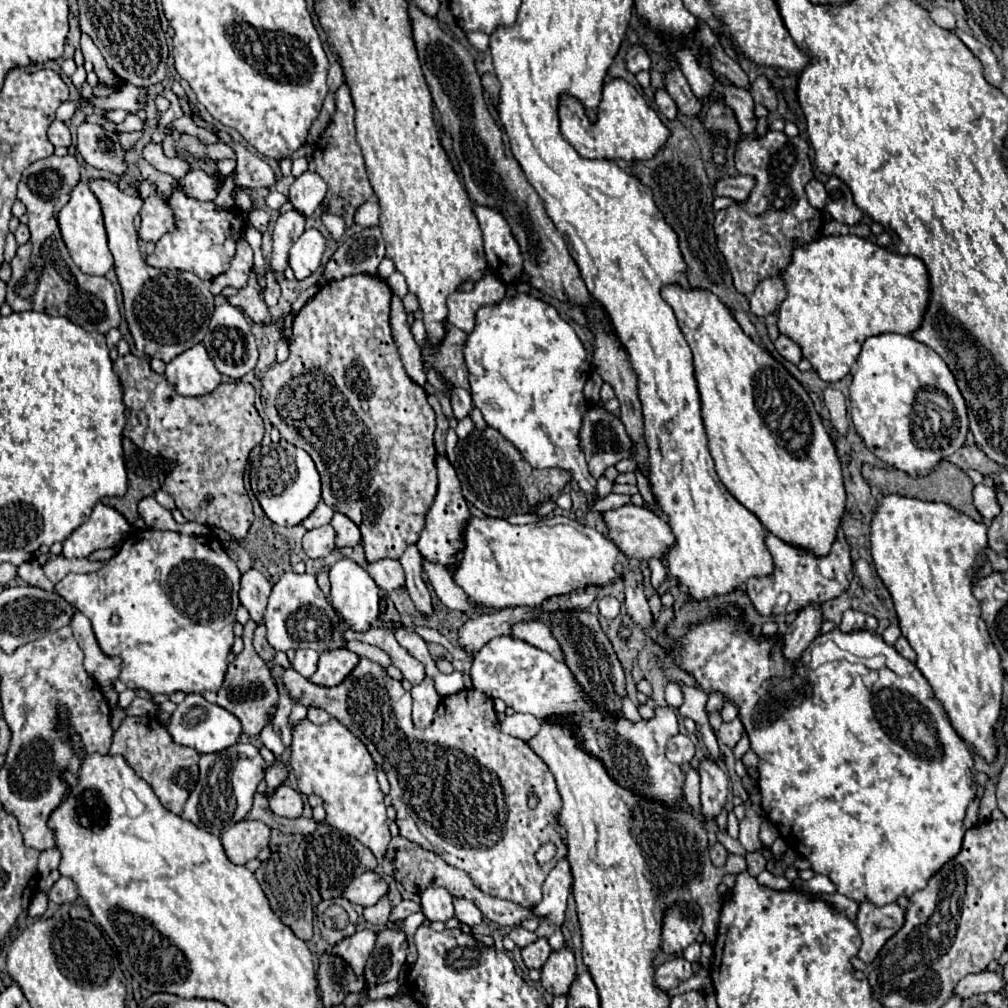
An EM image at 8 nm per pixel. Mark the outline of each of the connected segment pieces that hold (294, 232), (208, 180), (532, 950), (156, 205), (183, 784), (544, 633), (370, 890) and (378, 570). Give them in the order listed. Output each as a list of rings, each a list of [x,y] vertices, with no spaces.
[[[289,210],[277,218],[273,230],[273,256],[269,264],[271,272],[279,274],[285,272],[285,268],[289,266],[289,248],[301,236],[303,230],[305,230],[305,216],[301,216],[301,212],[297,210]]]
[[[191,170],[187,176],[179,180],[179,185],[187,196],[197,200],[213,200],[219,192],[219,178],[209,176],[203,170]]]
[[[539,938],[537,942],[533,942],[533,944],[529,944],[529,946],[525,946],[521,950],[525,966],[527,968],[535,968],[535,970],[539,970],[547,962],[549,954],[551,954],[551,948],[549,948],[549,944],[547,944],[545,938]]]
[[[161,196],[145,198],[145,204],[141,208],[139,238],[143,242],[157,242],[171,228],[175,228],[175,218],[165,200],[161,200]]]
[[[129,716],[121,722],[119,730],[113,736],[111,754],[121,754],[133,766],[133,770],[151,784],[161,804],[175,814],[183,812],[185,800],[189,798],[195,782],[199,778],[199,752],[193,748],[185,748],[169,736],[167,728],[155,716]]]
[[[533,620],[533,622],[517,622],[511,626],[513,636],[519,640],[525,640],[545,652],[549,652],[551,656],[557,656],[557,660],[563,660],[565,654],[561,652],[561,646],[557,642],[557,638],[553,636],[553,632],[541,622],[541,620]]]
[[[363,872],[357,880],[351,882],[351,886],[345,890],[343,896],[353,904],[373,906],[387,894],[389,884],[377,872]]]
[[[377,560],[365,564],[367,574],[377,582],[385,592],[393,592],[405,584],[405,574],[399,560]]]

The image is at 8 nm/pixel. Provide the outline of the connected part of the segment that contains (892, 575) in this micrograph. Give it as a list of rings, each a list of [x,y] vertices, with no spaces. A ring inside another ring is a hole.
[[[885,496],[879,506],[877,506],[877,514],[871,522],[871,554],[873,554],[873,560],[875,560],[875,566],[877,566],[877,574],[879,578],[883,580],[883,584],[887,586],[893,602],[895,602],[895,610],[897,610],[897,618],[899,618],[899,628],[903,632],[903,636],[909,640],[911,648],[917,652],[917,660],[915,660],[915,666],[921,670],[921,674],[927,678],[931,690],[933,690],[933,696],[937,702],[943,704],[949,720],[951,720],[951,726],[955,728],[955,732],[969,744],[975,748],[975,752],[985,760],[985,762],[993,762],[995,756],[997,756],[997,744],[995,744],[995,728],[997,728],[997,722],[999,722],[999,716],[1001,716],[1001,710],[1003,710],[1003,678],[1005,678],[1005,672],[1001,668],[1001,658],[999,658],[999,652],[995,650],[989,634],[987,634],[987,624],[981,620],[981,610],[979,610],[979,604],[977,604],[977,598],[973,596],[971,592],[971,584],[973,584],[973,570],[983,566],[983,562],[987,560],[985,558],[985,546],[987,546],[987,524],[985,522],[975,522],[973,518],[965,516],[963,512],[957,512],[955,508],[949,508],[947,504],[937,504],[937,502],[921,502],[921,500],[915,500],[915,498],[905,498],[905,496]]]

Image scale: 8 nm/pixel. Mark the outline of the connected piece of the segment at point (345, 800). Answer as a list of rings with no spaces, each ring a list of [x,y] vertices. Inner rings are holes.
[[[335,718],[321,726],[303,720],[293,730],[291,768],[295,770],[299,790],[305,796],[319,794],[323,798],[323,806],[327,810],[325,822],[349,836],[355,836],[377,856],[377,860],[383,860],[391,840],[389,818],[385,814],[383,792],[375,776],[375,762],[365,744],[361,744],[361,740],[357,740],[357,736],[353,736]]]

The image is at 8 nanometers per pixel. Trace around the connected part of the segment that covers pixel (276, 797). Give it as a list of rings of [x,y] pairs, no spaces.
[[[283,784],[275,790],[273,796],[269,796],[269,806],[277,816],[299,818],[303,814],[303,796],[301,792]]]

